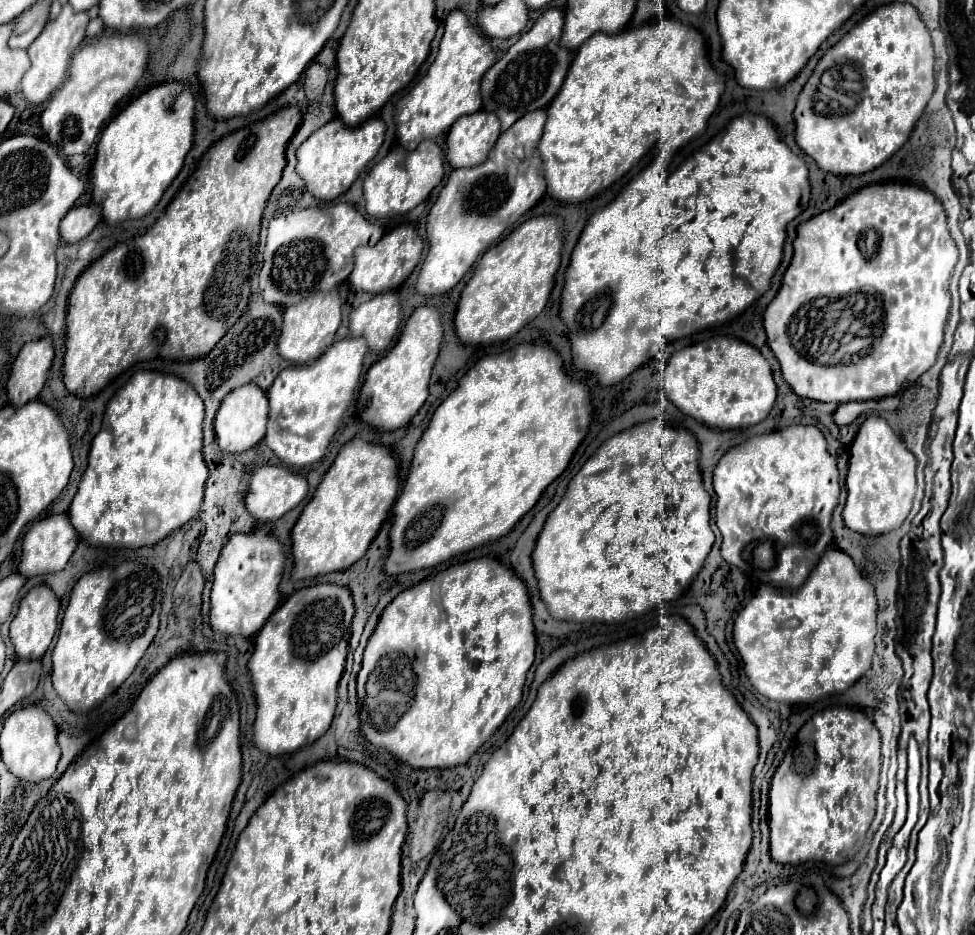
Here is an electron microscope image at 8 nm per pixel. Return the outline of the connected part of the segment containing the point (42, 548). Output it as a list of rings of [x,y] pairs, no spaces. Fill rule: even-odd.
[[[56,514],[56,516],[42,518],[42,520],[34,522],[24,536],[22,562],[20,562],[18,570],[26,578],[38,576],[38,574],[48,574],[48,572],[58,572],[66,566],[66,562],[72,556],[76,546],[78,546],[78,532],[70,524],[68,514]]]

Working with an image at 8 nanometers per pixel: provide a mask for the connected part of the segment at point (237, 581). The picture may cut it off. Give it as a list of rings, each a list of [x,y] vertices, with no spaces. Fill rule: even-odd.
[[[232,534],[222,548],[214,568],[214,586],[210,594],[210,626],[216,632],[252,638],[260,632],[268,616],[280,604],[280,580],[284,574],[282,544],[272,534]]]

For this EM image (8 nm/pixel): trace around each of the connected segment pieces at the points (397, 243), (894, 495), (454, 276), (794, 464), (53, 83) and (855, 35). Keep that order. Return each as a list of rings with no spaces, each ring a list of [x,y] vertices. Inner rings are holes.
[[[402,224],[388,234],[382,236],[382,240],[376,246],[360,246],[354,254],[354,270],[350,274],[350,282],[354,290],[358,292],[368,292],[368,294],[380,294],[386,290],[396,290],[416,268],[422,256],[424,242],[416,230],[414,224]]]
[[[880,416],[866,418],[850,446],[846,490],[848,498],[842,512],[844,526],[866,536],[896,530],[912,508],[916,492],[916,456]]]
[[[534,110],[522,116],[510,130],[502,132],[490,158],[482,166],[454,170],[448,184],[440,190],[436,204],[432,206],[426,222],[428,234],[428,256],[420,268],[416,290],[420,294],[444,294],[450,292],[472,268],[472,264],[498,242],[502,232],[510,228],[524,212],[528,212],[546,192],[546,182],[542,176],[542,162],[538,156],[538,140],[542,138],[542,128],[546,124],[546,110]]]
[[[794,424],[778,432],[752,436],[730,448],[714,468],[714,492],[718,498],[716,526],[722,532],[722,558],[746,576],[776,588],[794,590],[802,586],[832,540],[830,518],[840,496],[836,458],[828,454],[822,432],[816,426]]]
[[[66,4],[66,6],[62,6],[62,12],[54,20],[48,20],[44,24],[40,36],[28,48],[28,58],[30,58],[32,66],[30,66],[30,70],[22,78],[22,94],[24,94],[24,98],[30,104],[42,104],[42,102],[46,102],[64,84],[64,80],[68,76],[72,54],[80,46],[80,42],[84,40],[88,22],[90,22],[90,18],[88,18],[86,12],[78,12],[76,14]]]
[[[892,2],[880,6],[864,22],[846,32],[816,64],[794,110],[796,142],[824,172],[866,174],[888,162],[908,140],[934,92],[932,38],[914,6]]]

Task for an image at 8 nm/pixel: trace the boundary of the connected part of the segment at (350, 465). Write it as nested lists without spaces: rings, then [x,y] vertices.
[[[352,438],[348,444],[342,446],[340,454],[336,456],[330,470],[324,474],[314,498],[302,510],[296,526],[292,528],[292,554],[294,554],[294,570],[292,578],[310,578],[320,576],[336,570],[346,570],[354,562],[358,562],[374,536],[378,534],[382,522],[386,520],[396,496],[398,496],[398,462],[392,450],[378,442],[366,442],[362,438]]]

